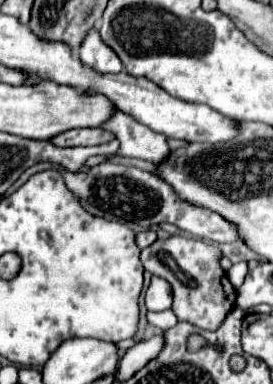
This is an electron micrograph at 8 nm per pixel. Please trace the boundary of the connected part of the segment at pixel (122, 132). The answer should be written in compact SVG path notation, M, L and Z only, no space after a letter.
M117 110L115 116L109 122L105 122L105 126L101 126L101 128L113 130L117 140L121 142L119 156L141 158L141 160L147 160L147 162L153 162L155 166L159 166L171 154L171 148L163 134L157 134L157 132L149 130L147 126L141 126L139 122L135 122L121 110Z

